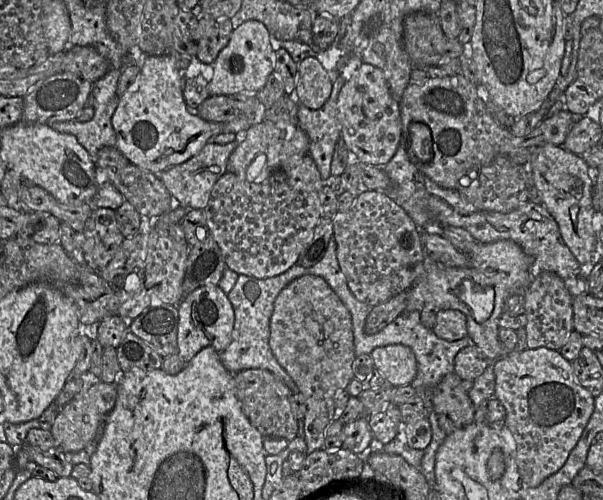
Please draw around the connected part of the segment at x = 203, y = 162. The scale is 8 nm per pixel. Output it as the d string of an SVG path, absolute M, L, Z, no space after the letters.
M239 131L236 133L234 141L223 145L210 141L187 161L172 166L160 173L158 178L172 196L175 204L190 209L204 210L214 184L227 172L228 159L234 149L245 139L245 135L246 131Z

